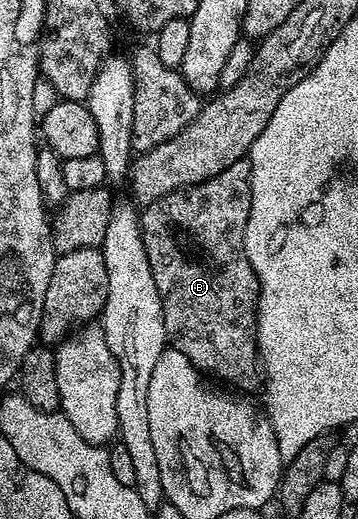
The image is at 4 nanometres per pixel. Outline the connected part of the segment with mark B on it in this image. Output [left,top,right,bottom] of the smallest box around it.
[140,162,260,387]

